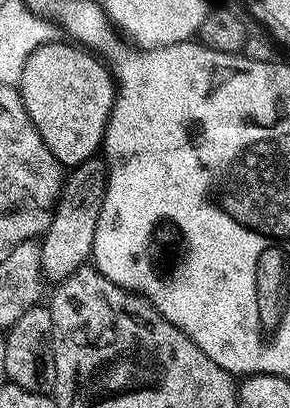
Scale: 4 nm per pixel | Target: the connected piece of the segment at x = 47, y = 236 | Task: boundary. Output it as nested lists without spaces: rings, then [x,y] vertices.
[[[96,156],[70,167],[63,183],[63,190],[59,194],[59,201],[50,211],[49,221],[41,235],[41,264],[43,265],[43,277],[48,283],[58,284],[68,278],[74,270],[80,270],[82,266],[92,261],[93,236],[97,236],[97,220],[101,216],[101,204],[105,200],[106,191],[107,163],[102,157]]]

